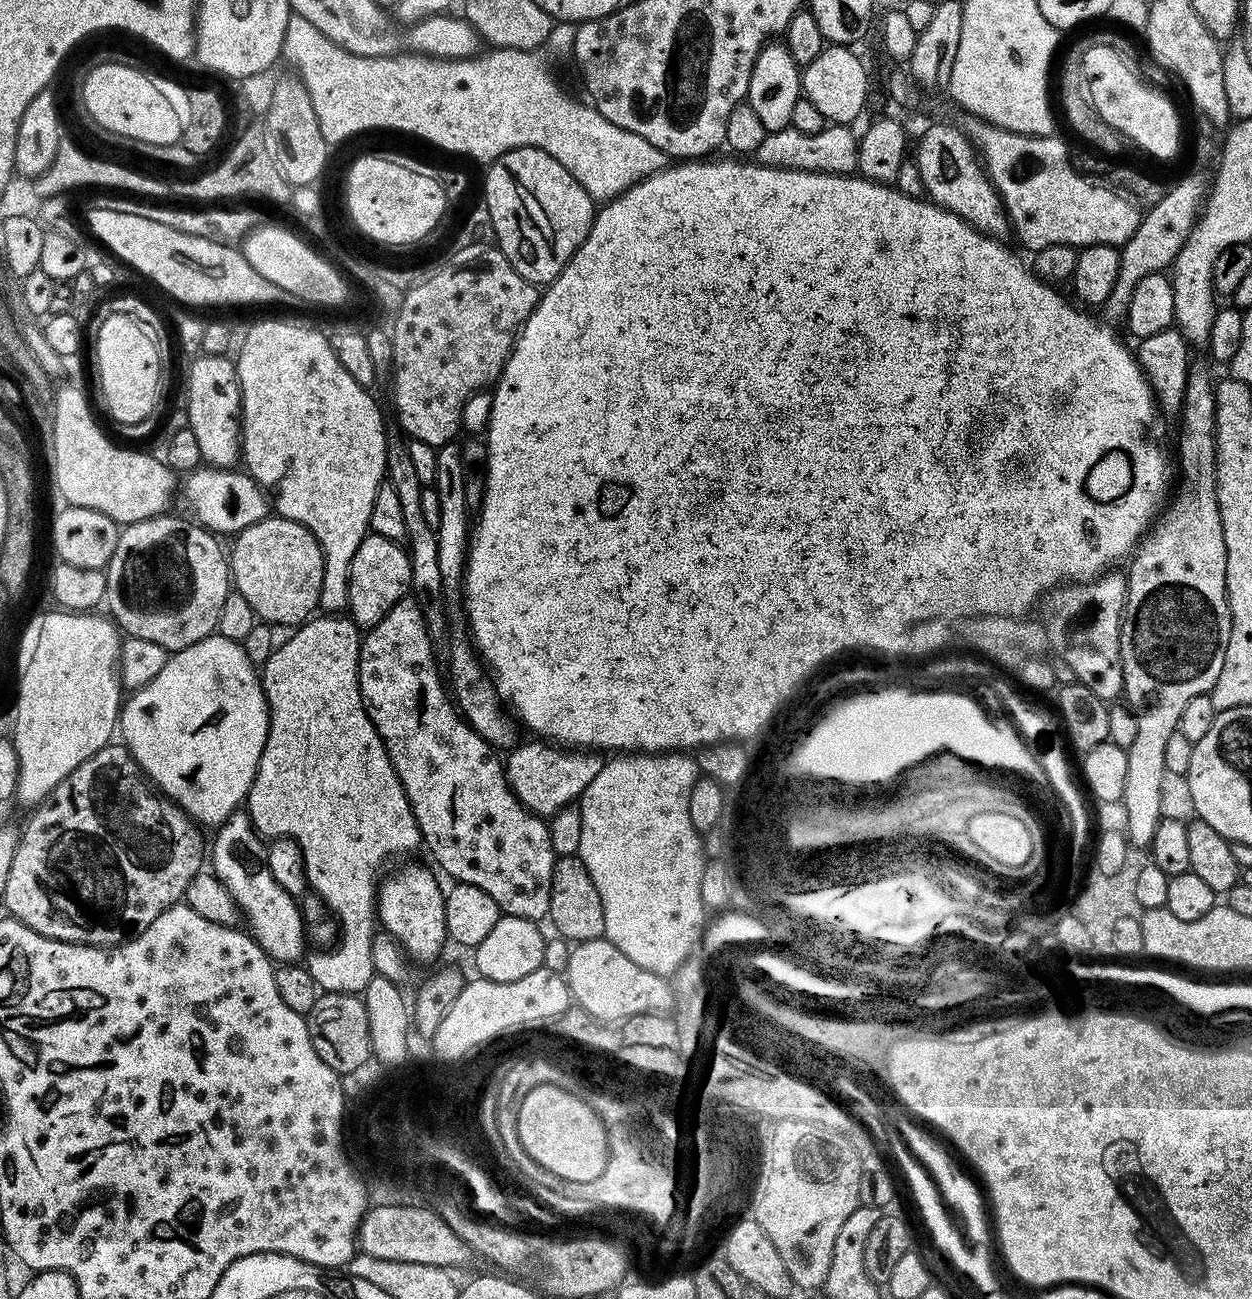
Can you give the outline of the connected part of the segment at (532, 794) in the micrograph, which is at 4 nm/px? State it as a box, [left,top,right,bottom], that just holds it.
[506,742,605,818]

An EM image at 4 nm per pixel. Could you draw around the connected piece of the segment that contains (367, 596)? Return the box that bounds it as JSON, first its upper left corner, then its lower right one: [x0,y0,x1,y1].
[348,534,411,629]

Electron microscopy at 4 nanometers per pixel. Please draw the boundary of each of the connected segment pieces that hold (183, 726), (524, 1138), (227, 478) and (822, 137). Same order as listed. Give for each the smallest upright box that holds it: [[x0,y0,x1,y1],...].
[[118,634,268,818],[517,1085,606,1183],[180,464,270,536],[754,123,860,174]]

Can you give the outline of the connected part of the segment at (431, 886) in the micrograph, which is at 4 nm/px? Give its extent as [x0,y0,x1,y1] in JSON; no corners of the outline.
[376,864,448,961]

